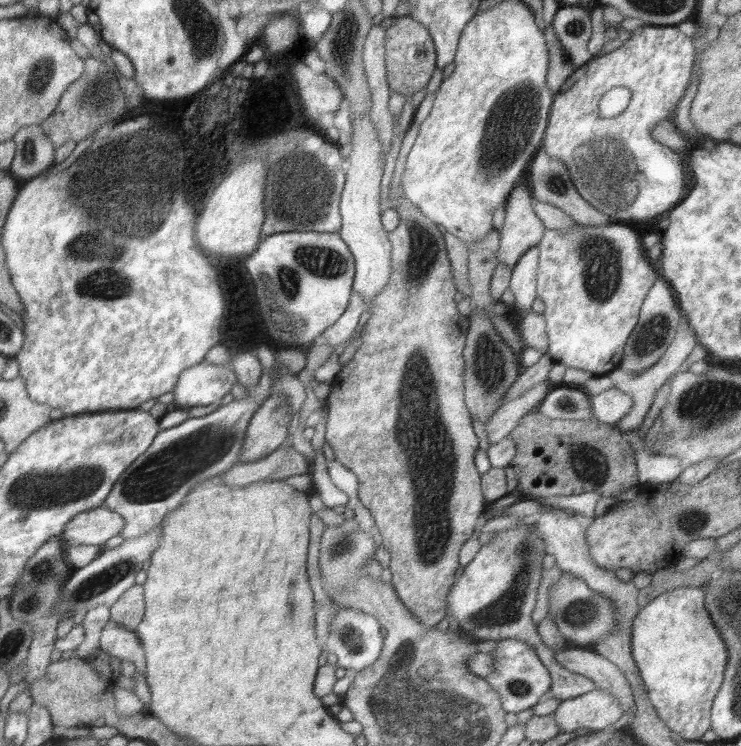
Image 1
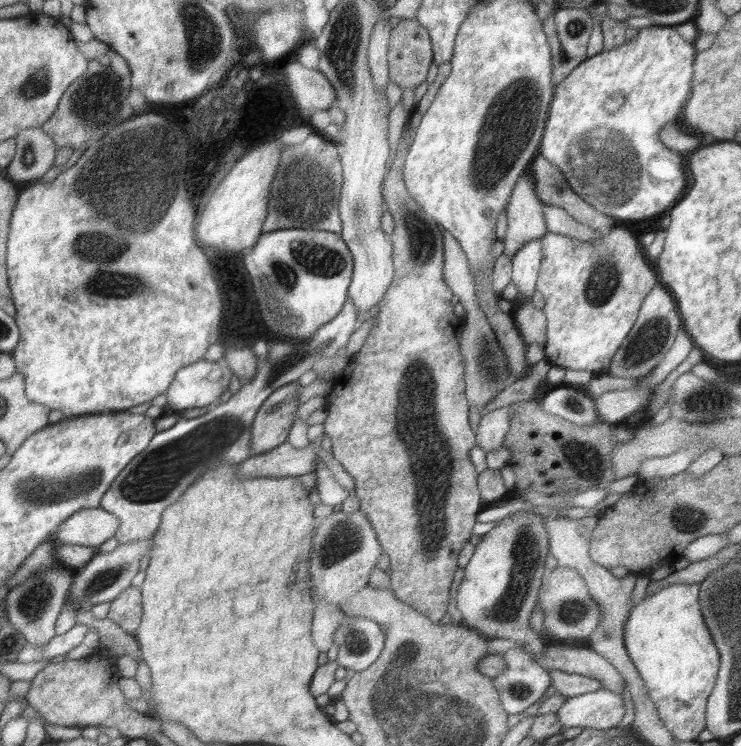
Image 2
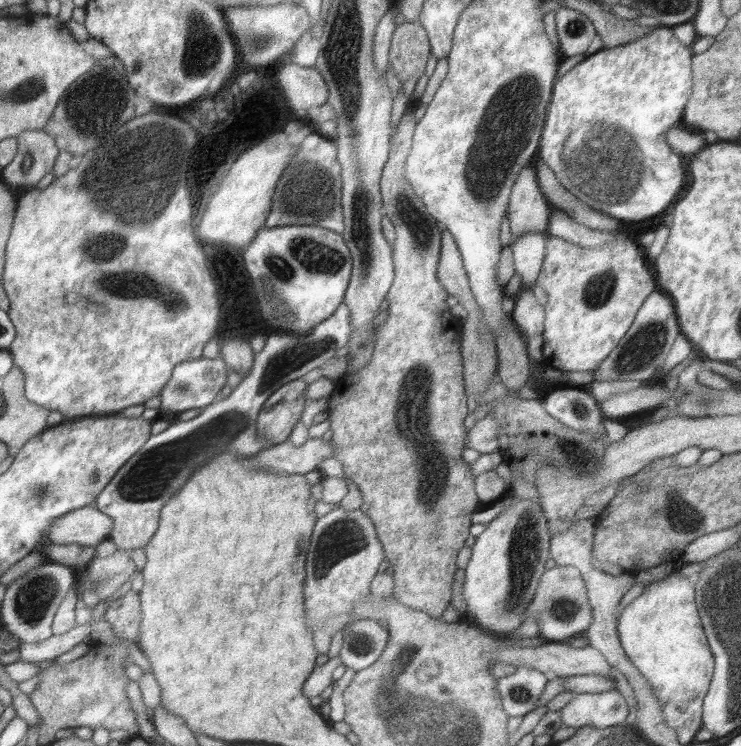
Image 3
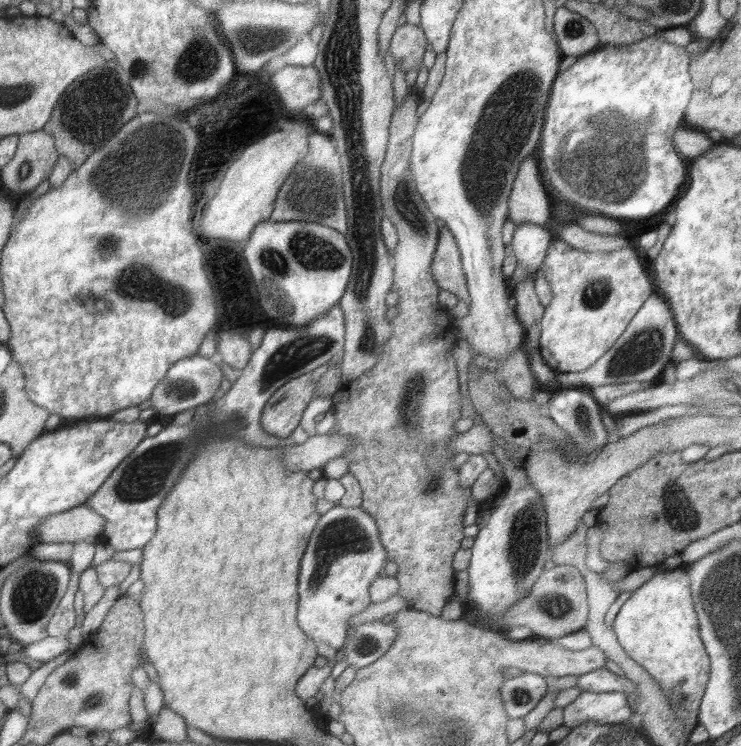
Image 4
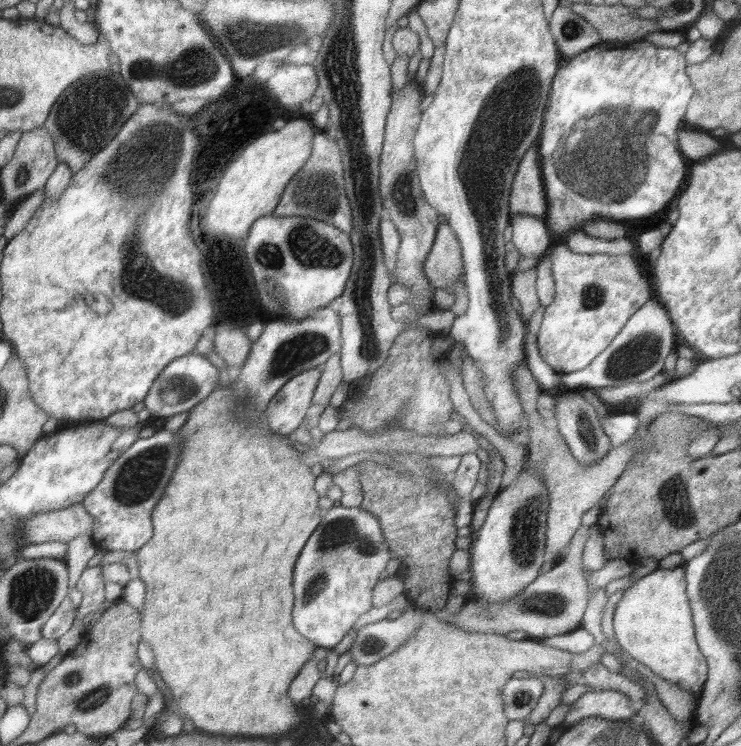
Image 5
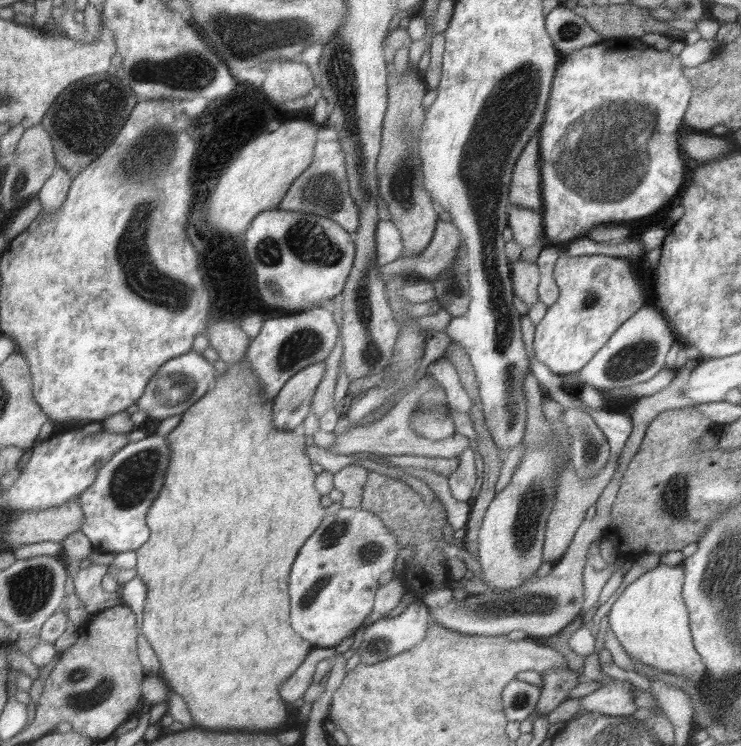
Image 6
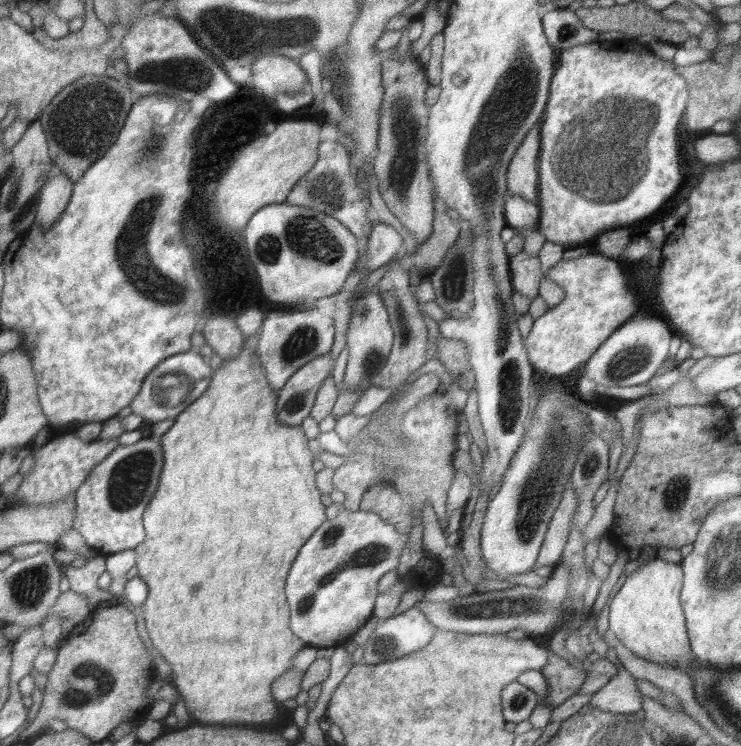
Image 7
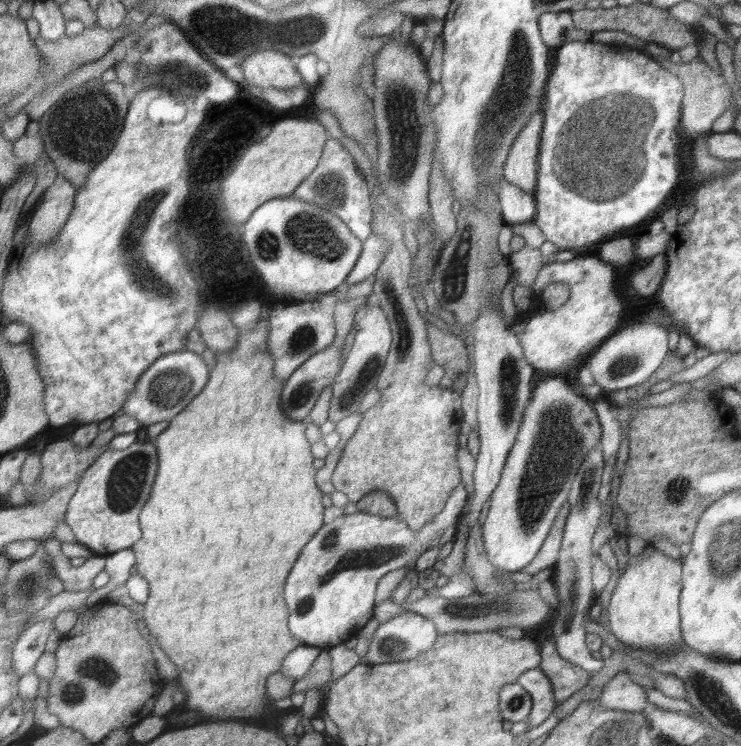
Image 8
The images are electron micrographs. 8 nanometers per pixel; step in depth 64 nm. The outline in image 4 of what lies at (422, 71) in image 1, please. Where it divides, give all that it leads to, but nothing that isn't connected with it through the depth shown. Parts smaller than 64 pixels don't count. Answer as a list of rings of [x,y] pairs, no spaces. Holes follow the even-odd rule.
[[[406,23],[394,31],[389,50],[393,53],[396,64],[400,64],[402,70],[407,73],[412,67],[419,70],[423,65],[422,58],[427,43],[421,27]]]

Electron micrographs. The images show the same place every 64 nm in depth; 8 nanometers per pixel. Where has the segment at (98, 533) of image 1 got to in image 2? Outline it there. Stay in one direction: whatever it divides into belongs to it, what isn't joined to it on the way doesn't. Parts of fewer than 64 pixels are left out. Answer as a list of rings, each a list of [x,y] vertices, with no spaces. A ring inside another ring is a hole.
[[[102,507],[74,512],[57,528],[52,540],[58,544],[100,547],[112,538],[120,521]]]

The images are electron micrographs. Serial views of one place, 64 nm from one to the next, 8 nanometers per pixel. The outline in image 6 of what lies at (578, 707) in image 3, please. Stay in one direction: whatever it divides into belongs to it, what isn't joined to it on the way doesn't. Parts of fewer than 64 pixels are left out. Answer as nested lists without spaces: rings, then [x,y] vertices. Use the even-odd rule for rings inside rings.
[[[616,680],[606,686],[582,698],[580,711],[572,718],[578,718],[578,714],[584,712],[600,712],[608,717],[632,716],[639,713],[632,684],[628,680]]]

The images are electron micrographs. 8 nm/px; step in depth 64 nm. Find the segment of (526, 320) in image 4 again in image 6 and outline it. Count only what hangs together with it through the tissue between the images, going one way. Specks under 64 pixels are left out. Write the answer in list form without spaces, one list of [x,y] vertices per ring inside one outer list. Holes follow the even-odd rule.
[[[521,256],[511,265],[514,294],[526,304],[529,311],[539,302],[538,285],[541,272],[537,262],[526,262]]]

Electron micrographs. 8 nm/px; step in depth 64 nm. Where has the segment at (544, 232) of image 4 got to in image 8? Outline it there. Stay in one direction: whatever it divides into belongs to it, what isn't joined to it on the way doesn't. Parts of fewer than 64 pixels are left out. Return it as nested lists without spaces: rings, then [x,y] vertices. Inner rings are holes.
[[[503,177],[500,180],[500,190],[496,194],[498,194],[502,219],[506,224],[513,225],[535,220],[536,204],[530,194],[514,188]]]

